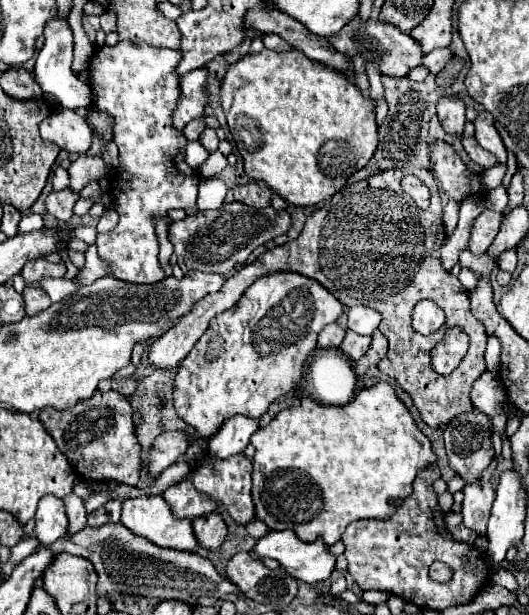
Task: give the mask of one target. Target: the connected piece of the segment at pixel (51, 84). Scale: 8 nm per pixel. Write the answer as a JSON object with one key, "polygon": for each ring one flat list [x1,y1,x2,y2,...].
{"polygon":[[58,17,52,19,46,29,46,43,42,47,42,51,38,53,36,65,34,65,34,79,40,85,40,89,52,97,56,97,56,101,66,107,66,109,78,109,78,107,90,107,92,105,92,91,88,85,84,85,74,73,72,73,72,49,74,49,74,39,72,39,72,29,68,25,68,21,60,21]]}

